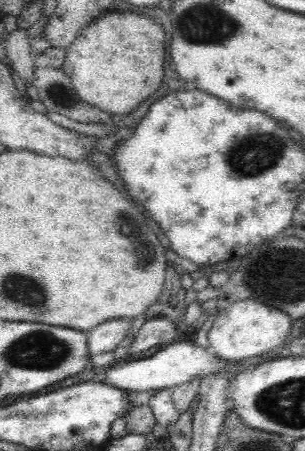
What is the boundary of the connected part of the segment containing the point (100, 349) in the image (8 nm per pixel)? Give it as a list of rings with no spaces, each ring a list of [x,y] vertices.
[[[117,319],[107,321],[85,333],[87,336],[87,361],[94,355],[113,352],[117,344],[123,339],[130,328],[129,320]]]

